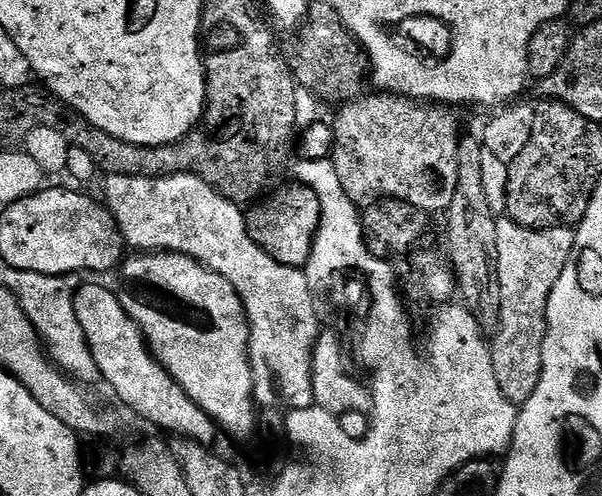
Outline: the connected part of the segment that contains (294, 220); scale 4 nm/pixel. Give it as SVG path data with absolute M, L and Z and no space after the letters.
M291 183L288 187L279 186L273 190L266 198L257 202L246 215L246 231L249 237L258 247L263 248L277 263L288 265L289 267L305 268L311 257L314 239L322 219L322 206L319 197L316 196L311 187L299 183Z

